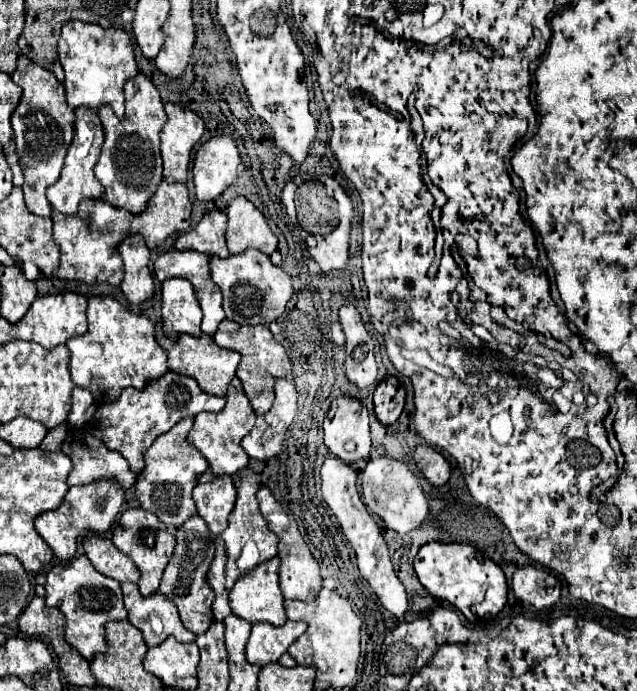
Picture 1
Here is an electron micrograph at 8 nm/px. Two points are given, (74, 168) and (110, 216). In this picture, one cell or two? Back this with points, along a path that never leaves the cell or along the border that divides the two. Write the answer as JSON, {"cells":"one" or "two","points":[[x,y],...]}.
{"cells":"two","points":[[52,208],[65,215],[73,215],[73,213],[77,213],[81,201],[85,199],[102,199]]}

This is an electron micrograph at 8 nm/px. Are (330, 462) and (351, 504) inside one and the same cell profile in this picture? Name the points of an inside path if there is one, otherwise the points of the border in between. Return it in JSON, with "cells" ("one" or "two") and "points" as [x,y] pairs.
{"cells":"one","points":[[335,486]]}

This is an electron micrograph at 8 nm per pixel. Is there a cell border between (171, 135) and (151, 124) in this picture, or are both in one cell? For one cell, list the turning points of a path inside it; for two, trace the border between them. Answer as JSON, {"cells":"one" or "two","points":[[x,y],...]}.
{"cells":"two","points":[[162,178],[163,164],[162,157],[160,154],[160,132],[162,131],[162,128],[165,126],[165,123],[168,119],[164,108],[165,103]]}

